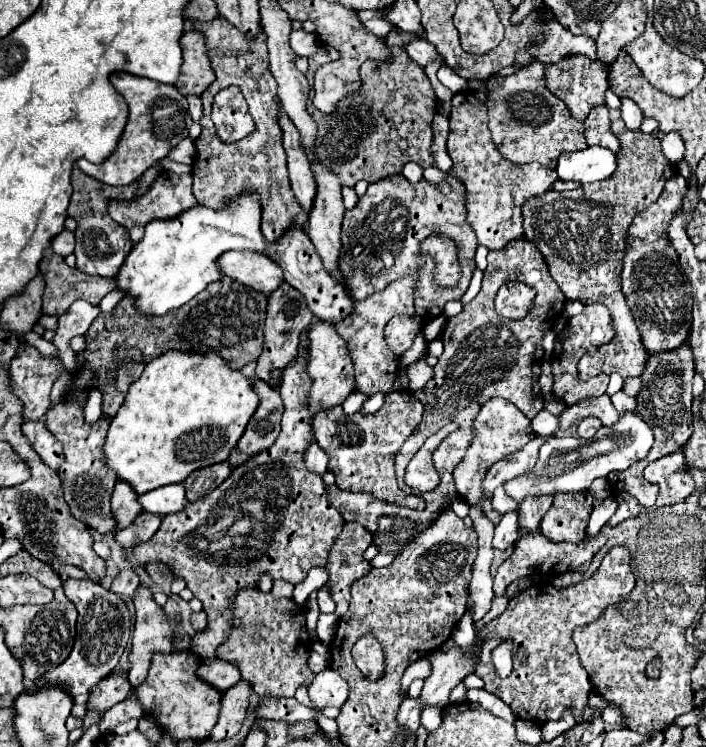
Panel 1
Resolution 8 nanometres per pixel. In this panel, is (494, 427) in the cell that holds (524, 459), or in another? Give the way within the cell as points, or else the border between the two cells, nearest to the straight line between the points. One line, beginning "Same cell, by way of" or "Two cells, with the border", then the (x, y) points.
Two cells, with the border (481, 502), (482, 494), (480, 489), (487, 470), (505, 456), (524, 448), (525, 444), (531, 438), (534, 438), (534, 435)

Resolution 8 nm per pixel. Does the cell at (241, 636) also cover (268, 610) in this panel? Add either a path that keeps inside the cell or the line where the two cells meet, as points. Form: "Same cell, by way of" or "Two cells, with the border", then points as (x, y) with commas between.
Same cell, by way of (254, 621)

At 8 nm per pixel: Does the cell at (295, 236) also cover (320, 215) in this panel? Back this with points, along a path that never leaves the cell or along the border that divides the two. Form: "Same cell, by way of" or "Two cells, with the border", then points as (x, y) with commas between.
Two cells, with the border (305, 227), (306, 233), (309, 235), (311, 242), (313, 242), (313, 246), (321, 257), (323, 266), (326, 268), (329, 276), (336, 283), (344, 285)

